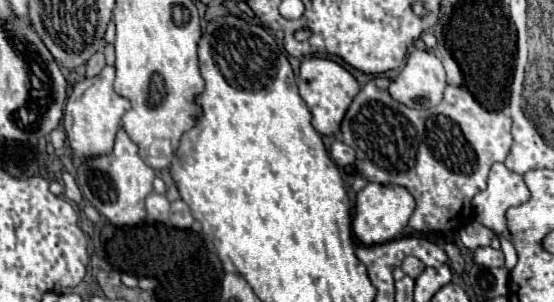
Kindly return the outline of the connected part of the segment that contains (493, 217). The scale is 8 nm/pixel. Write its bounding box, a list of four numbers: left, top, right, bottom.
[473,164,529,240]

